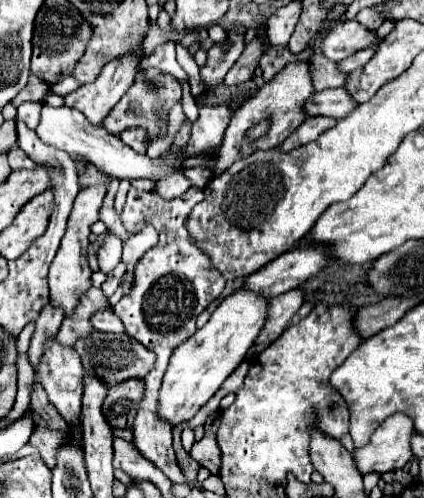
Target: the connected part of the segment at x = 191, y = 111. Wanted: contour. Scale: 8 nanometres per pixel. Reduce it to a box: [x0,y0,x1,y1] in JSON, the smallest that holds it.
[179,81,197,120]

